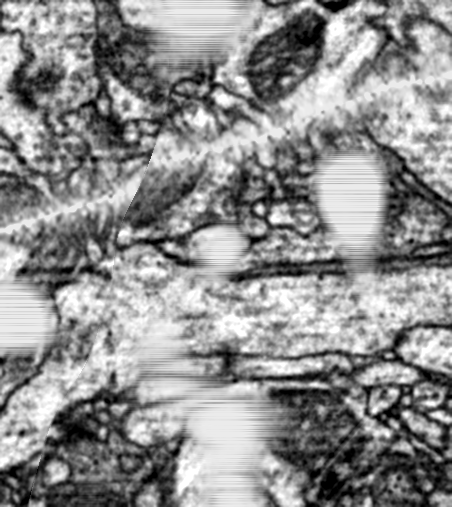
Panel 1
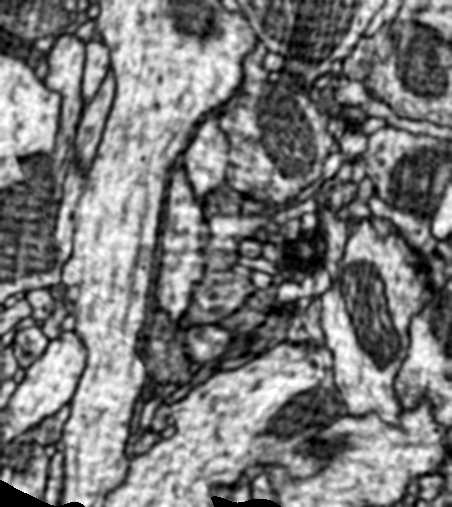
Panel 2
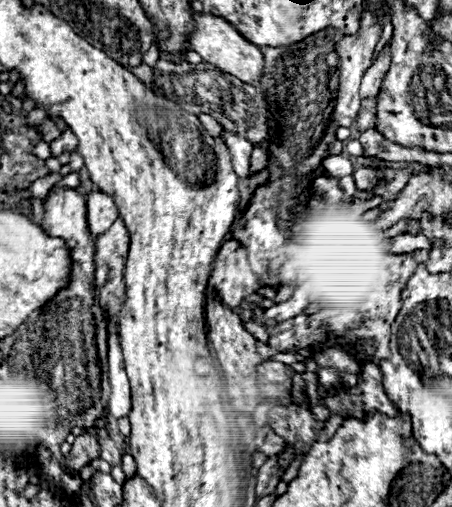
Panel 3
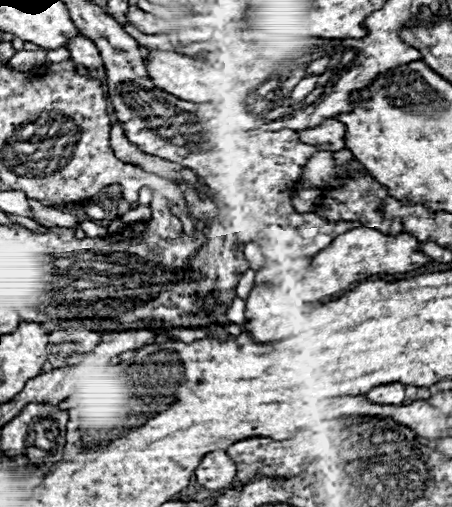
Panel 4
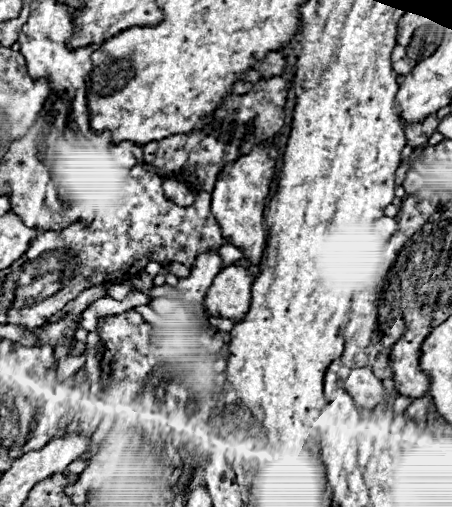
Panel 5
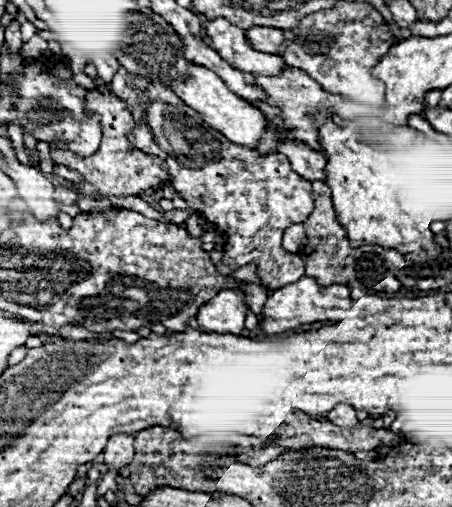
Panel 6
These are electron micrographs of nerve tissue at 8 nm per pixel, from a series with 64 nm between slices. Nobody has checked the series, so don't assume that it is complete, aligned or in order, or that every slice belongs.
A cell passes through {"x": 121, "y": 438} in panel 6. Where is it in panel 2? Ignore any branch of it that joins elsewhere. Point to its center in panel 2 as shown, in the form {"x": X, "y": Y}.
{"x": 96, "y": 66}

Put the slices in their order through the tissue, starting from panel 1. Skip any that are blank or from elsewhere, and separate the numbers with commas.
1, 2, 3, 4, 5, 6

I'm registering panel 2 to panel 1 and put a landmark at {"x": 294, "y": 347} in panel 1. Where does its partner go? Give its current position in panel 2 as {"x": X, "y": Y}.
{"x": 83, "y": 216}

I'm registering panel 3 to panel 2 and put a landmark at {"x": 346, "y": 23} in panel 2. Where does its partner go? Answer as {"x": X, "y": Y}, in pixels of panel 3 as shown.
{"x": 338, "y": 90}

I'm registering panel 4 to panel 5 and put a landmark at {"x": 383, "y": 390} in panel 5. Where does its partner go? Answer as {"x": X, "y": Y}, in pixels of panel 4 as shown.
{"x": 220, "y": 491}

